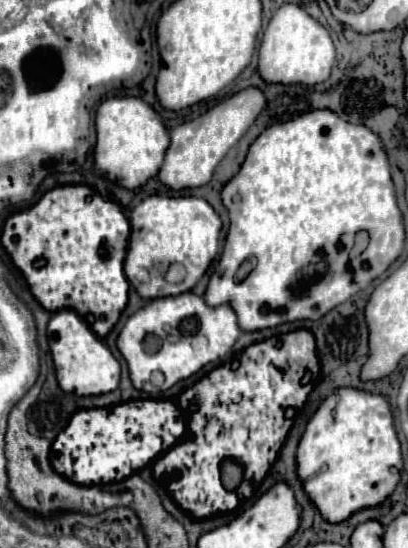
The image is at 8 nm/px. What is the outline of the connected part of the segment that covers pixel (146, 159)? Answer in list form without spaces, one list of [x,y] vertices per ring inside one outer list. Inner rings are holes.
[[[134,96],[104,100],[96,112],[96,132],[96,172],[130,190],[146,184],[152,176],[158,174],[166,148],[170,146],[170,134],[162,124],[158,112],[150,104]]]

